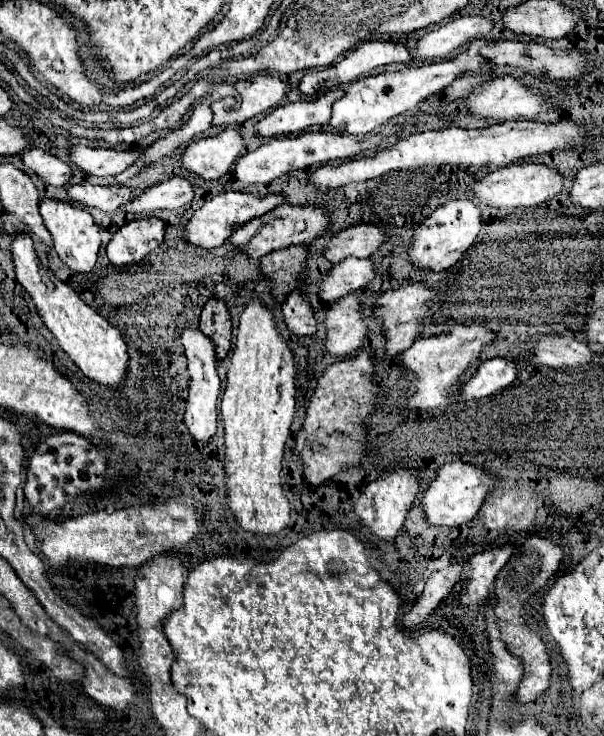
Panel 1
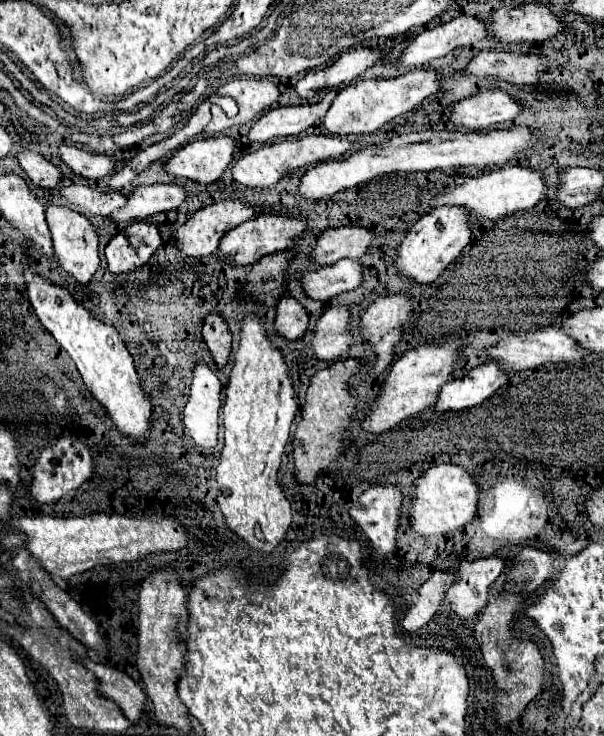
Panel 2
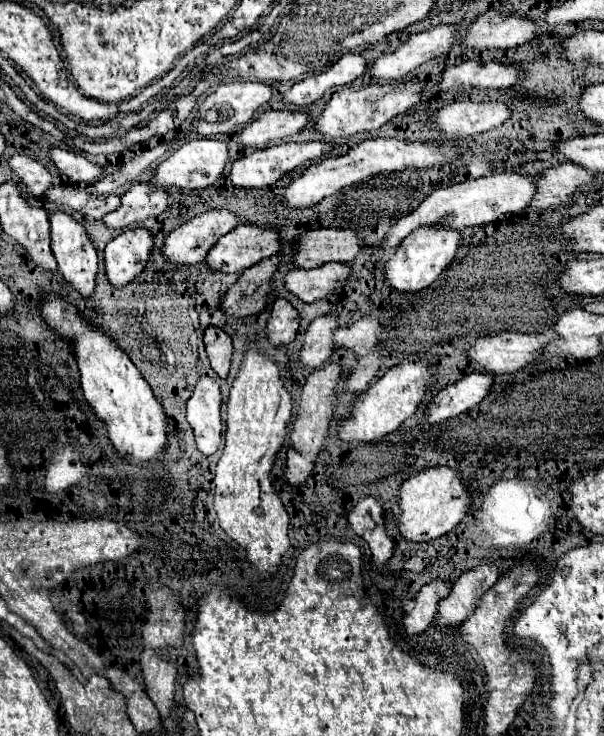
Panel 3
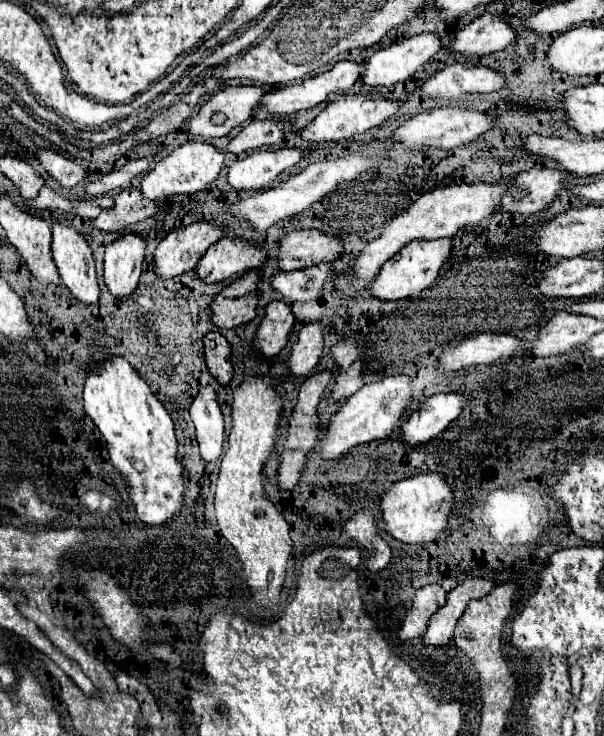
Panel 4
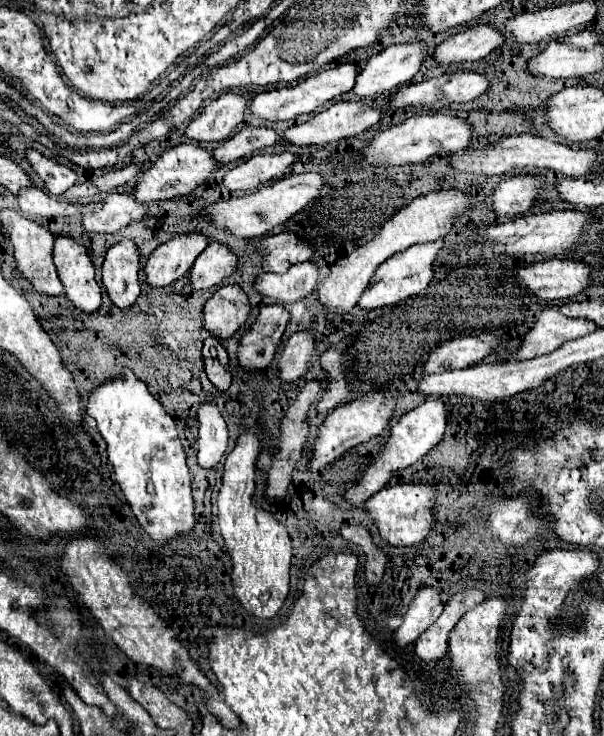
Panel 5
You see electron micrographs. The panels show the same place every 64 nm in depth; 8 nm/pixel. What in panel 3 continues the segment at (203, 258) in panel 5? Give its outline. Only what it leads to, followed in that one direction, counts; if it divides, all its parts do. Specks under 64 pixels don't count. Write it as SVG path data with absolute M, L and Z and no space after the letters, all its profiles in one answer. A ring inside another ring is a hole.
M236 226L222 236L206 256L212 270L232 274L242 272L280 250L278 232L258 226Z

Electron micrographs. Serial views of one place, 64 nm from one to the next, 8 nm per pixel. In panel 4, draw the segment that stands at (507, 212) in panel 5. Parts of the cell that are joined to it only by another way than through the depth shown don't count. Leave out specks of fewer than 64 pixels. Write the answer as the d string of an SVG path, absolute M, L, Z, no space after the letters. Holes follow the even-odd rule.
M532 168L528 172L516 174L510 184L514 188L524 188L528 194L524 198L512 198L510 192L502 196L502 210L510 214L534 214L550 206L550 202L558 196L560 186L574 180L572 174L566 170L552 170L552 168Z

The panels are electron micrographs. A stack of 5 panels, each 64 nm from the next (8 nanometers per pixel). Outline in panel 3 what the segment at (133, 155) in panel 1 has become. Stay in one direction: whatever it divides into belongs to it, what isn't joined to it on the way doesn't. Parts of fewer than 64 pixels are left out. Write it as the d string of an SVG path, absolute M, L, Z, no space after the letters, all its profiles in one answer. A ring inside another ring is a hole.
M52 148L48 152L48 158L58 168L60 176L66 180L66 184L90 184L98 180L102 174L102 166L96 166L94 162L88 162L82 154L62 148Z

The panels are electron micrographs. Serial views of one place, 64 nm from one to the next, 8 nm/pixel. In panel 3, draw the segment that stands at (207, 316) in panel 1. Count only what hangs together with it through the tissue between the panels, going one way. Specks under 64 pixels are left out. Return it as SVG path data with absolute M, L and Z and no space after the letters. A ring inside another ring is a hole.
M210 326L204 332L204 344L206 344L208 360L210 360L210 366L214 368L214 372L220 378L228 378L230 358L232 358L232 338L224 330Z

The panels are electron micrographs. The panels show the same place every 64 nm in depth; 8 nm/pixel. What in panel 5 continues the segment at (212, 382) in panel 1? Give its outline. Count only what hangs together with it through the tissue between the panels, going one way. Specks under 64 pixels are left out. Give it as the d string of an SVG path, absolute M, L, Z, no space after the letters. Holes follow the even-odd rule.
M204 402L198 412L198 466L216 468L228 448L228 428L220 410Z

